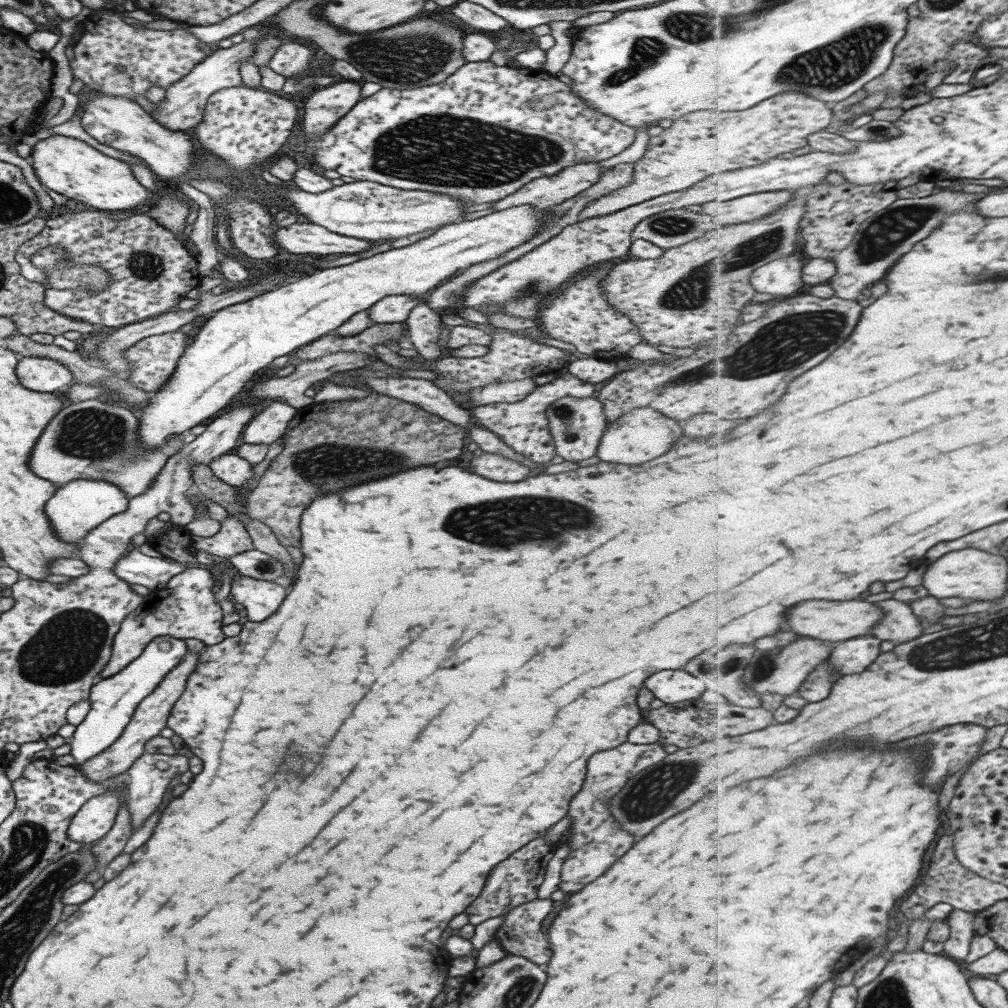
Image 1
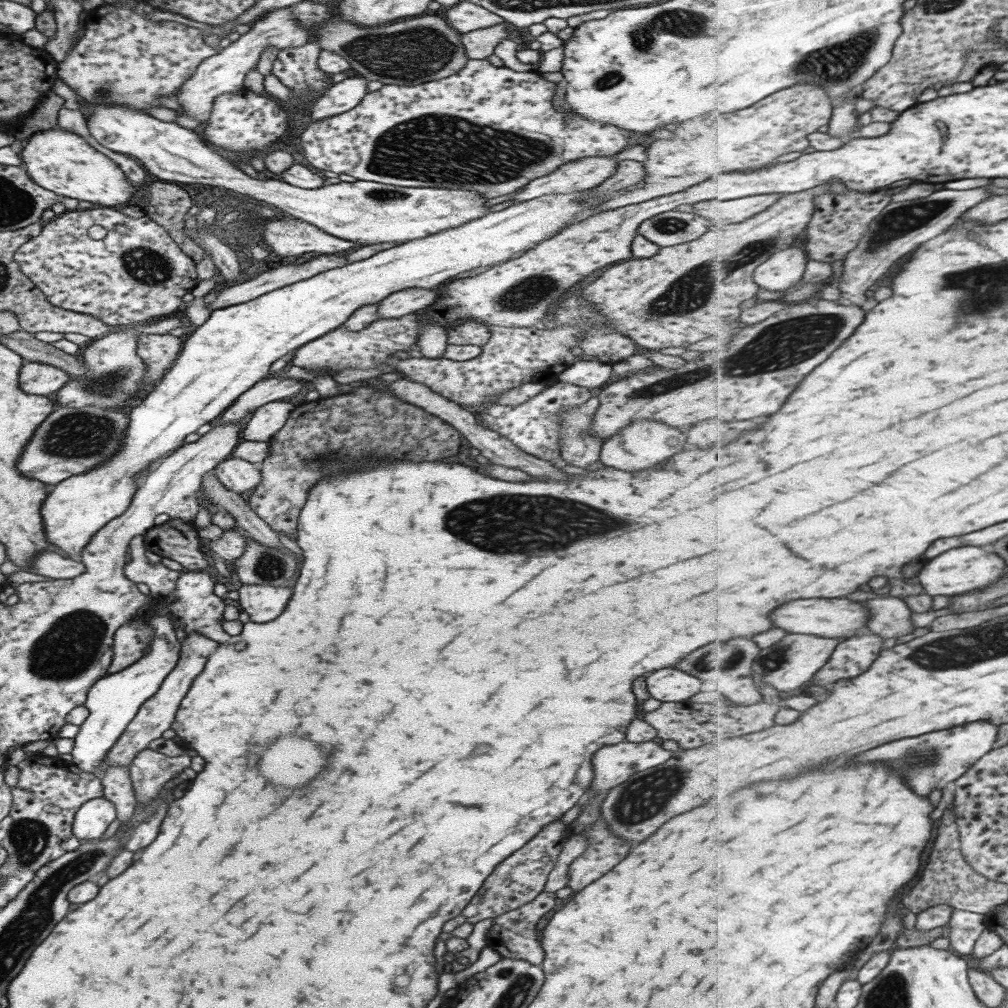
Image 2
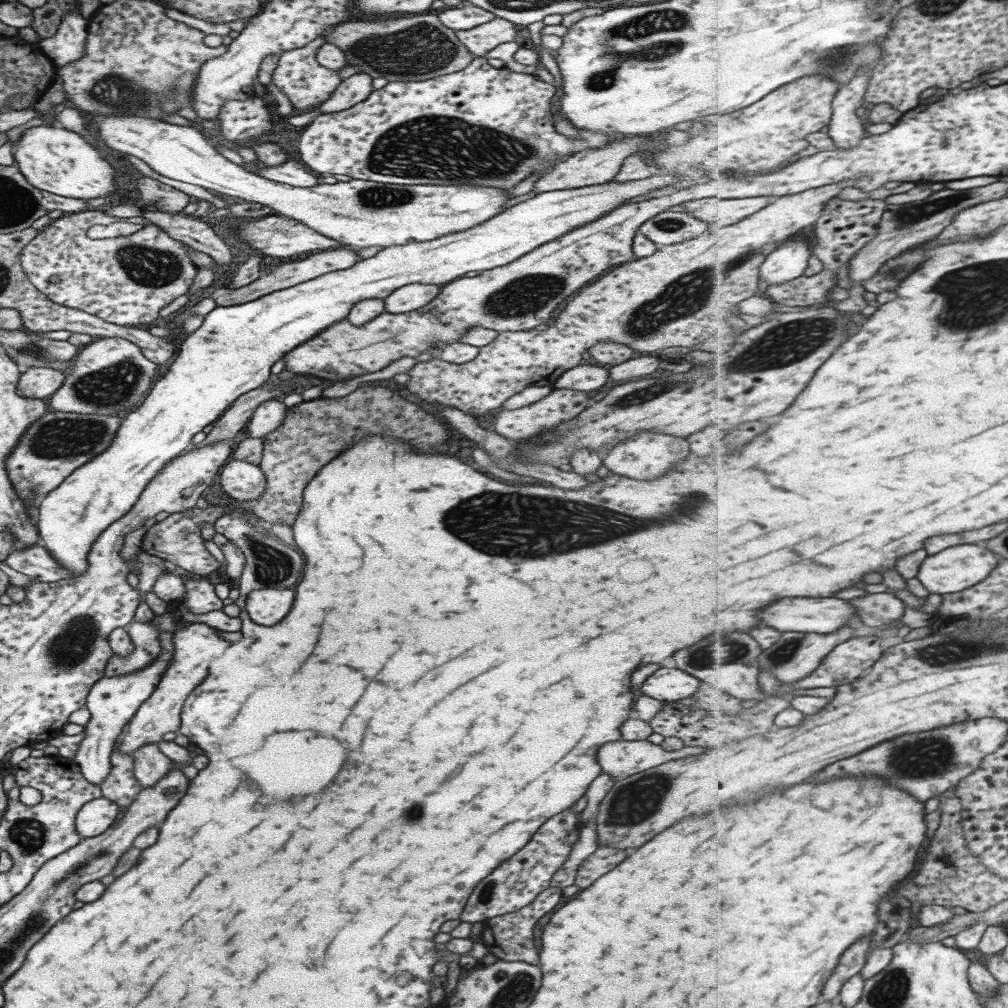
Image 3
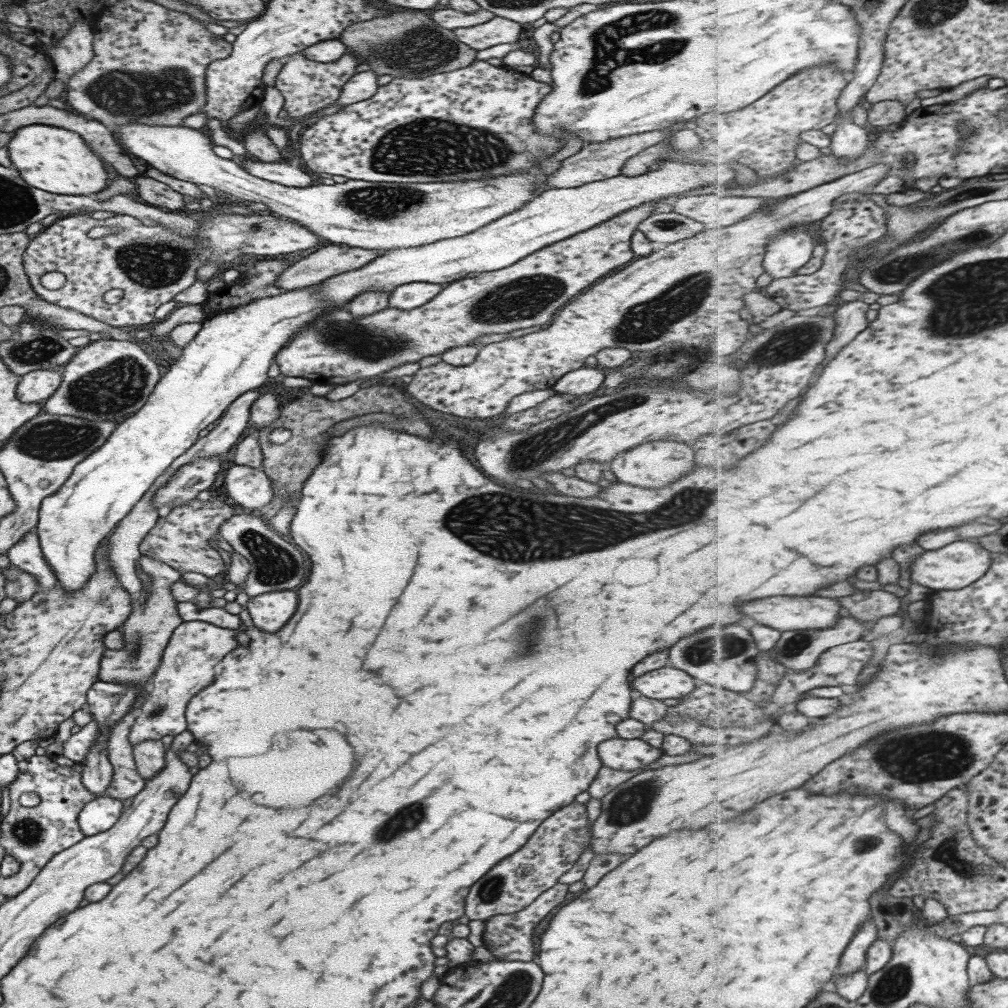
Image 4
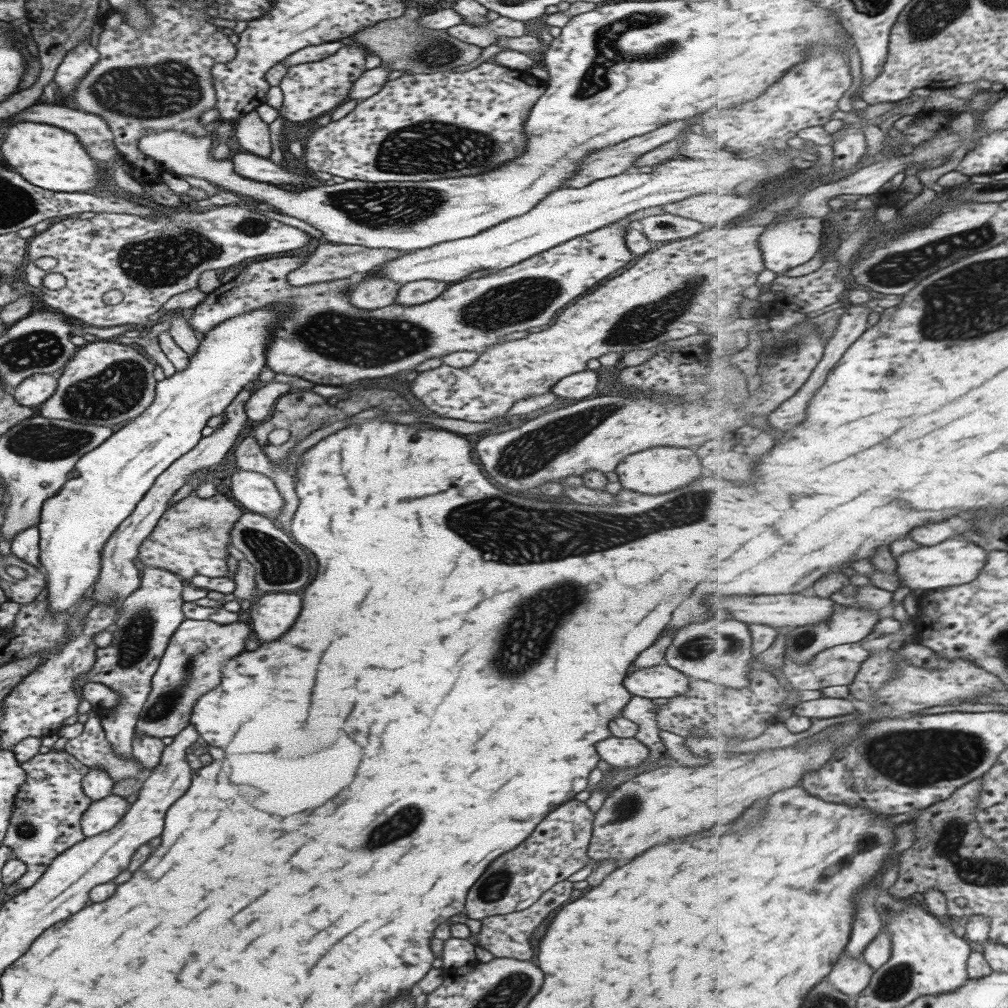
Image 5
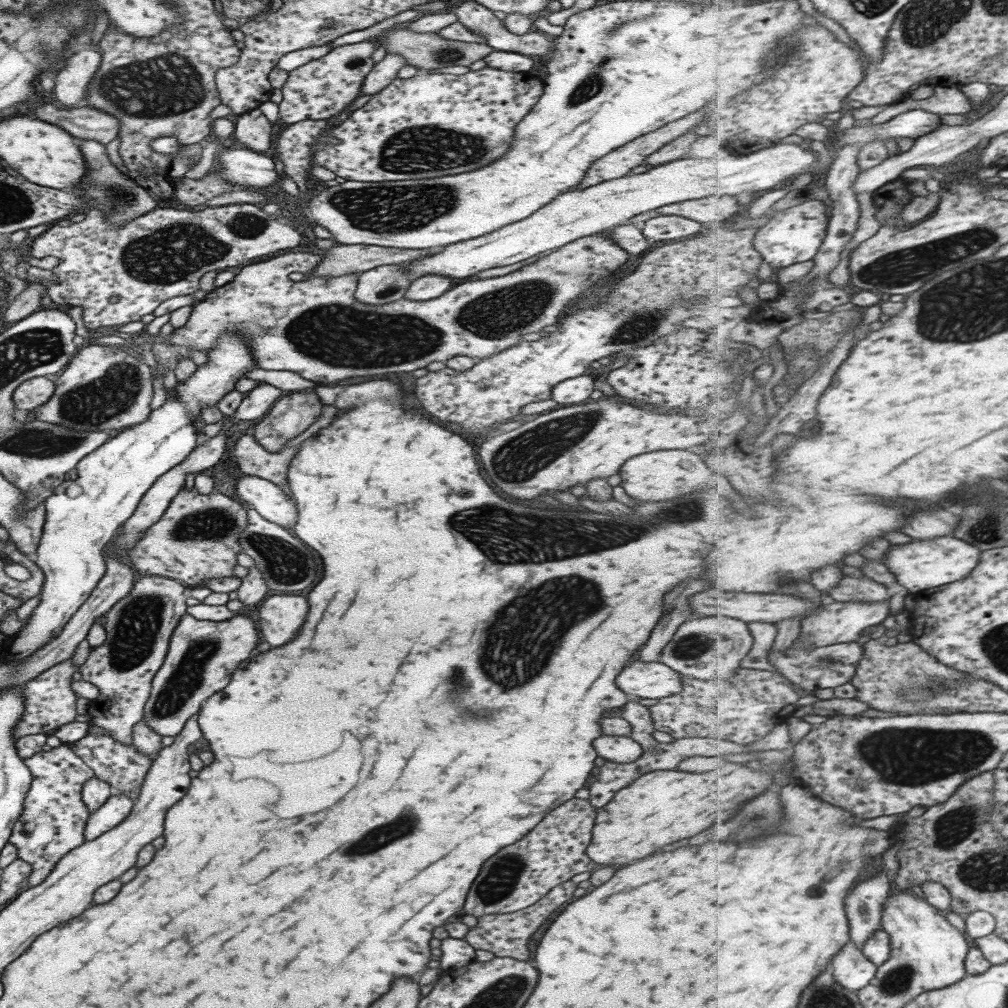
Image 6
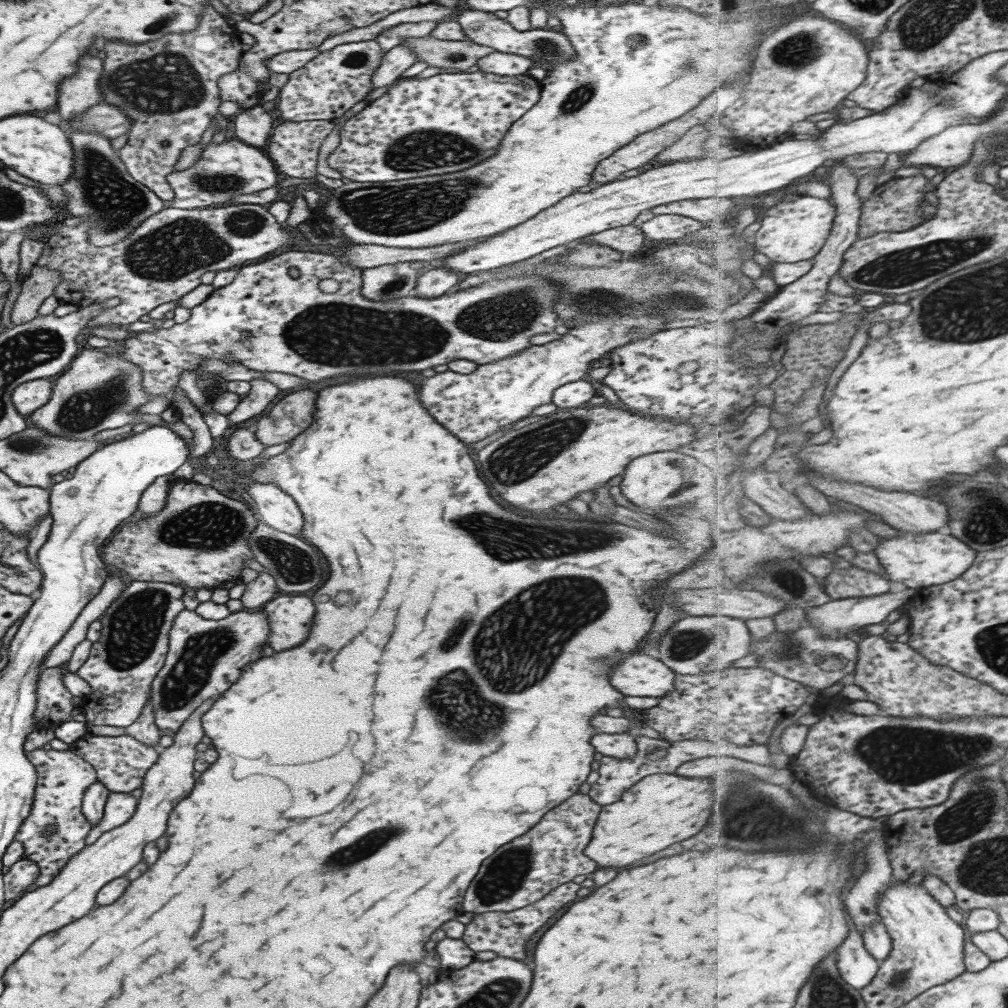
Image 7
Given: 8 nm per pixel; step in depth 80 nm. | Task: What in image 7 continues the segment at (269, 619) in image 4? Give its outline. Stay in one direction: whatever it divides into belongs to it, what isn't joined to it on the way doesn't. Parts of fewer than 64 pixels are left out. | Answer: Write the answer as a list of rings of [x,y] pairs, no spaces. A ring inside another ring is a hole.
[[[278,593],[263,605],[269,626],[268,640],[275,652],[299,646],[313,622],[313,604],[301,594],[286,596]]]

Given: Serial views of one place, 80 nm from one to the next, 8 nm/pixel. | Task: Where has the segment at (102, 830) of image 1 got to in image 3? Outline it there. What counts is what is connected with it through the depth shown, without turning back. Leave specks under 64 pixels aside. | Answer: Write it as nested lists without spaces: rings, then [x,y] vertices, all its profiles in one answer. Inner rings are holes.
[[[99,797],[85,804],[74,816],[74,829],[80,839],[99,836],[113,824],[118,806],[106,798]]]

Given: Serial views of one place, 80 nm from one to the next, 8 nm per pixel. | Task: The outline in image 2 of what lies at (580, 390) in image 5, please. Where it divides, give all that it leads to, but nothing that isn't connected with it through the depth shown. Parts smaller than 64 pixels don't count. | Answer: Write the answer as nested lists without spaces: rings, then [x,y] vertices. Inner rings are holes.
[[[577,359],[575,363],[564,368],[555,380],[583,388],[597,388],[611,378],[611,367],[611,364],[601,363],[595,359],[590,361]]]

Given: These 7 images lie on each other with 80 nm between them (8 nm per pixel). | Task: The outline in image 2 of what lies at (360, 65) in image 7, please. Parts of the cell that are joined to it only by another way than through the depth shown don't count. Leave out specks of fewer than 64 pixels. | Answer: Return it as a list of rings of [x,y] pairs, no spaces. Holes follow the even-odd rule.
[[[318,40],[281,49],[276,54],[270,73],[287,86],[293,96],[305,100],[313,92],[315,98],[315,94],[321,95],[332,84],[331,76],[318,67],[320,49]]]

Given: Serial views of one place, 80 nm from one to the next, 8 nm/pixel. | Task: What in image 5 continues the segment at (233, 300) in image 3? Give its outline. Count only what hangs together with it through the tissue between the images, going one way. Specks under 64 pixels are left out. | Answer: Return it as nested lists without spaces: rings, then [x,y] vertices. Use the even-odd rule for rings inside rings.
[[[321,241],[314,248],[313,253],[306,257],[306,261],[298,266],[295,270],[289,272],[286,276],[288,283],[291,286],[305,286],[306,284],[318,283],[321,281],[327,282],[333,279],[347,279],[357,276],[363,272],[370,272],[376,266],[385,264],[405,254],[406,251],[391,250],[388,248],[367,248],[366,246],[335,244]]]

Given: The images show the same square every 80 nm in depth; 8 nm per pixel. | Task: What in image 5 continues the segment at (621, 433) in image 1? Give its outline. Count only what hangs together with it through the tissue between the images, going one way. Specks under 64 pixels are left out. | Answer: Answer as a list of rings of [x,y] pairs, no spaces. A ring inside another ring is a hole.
[[[654,446],[641,452],[634,452],[626,456],[615,468],[618,482],[622,488],[638,494],[665,494],[677,488],[683,488],[690,482],[697,480],[704,470],[695,449],[675,448],[674,446]]]

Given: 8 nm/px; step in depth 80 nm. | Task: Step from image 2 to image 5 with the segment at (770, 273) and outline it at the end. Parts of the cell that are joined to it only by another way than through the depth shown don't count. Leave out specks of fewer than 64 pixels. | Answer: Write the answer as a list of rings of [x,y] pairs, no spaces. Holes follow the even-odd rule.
[[[787,211],[771,217],[764,234],[760,236],[760,247],[766,268],[778,275],[786,274],[791,268],[813,260],[823,247],[823,229],[827,227],[824,219],[811,219],[803,213]]]

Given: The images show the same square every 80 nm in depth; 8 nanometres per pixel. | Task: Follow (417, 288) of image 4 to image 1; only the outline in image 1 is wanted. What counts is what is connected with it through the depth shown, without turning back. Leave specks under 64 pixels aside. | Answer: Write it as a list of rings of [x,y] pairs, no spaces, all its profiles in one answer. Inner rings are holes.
[[[409,295],[384,296],[368,310],[369,318],[375,324],[403,323],[407,314],[417,306],[417,301]]]

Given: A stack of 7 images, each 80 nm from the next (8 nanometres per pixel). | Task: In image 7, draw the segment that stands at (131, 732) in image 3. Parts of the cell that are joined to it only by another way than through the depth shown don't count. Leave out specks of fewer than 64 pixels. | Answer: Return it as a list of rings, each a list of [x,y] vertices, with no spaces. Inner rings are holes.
[[[181,610],[168,631],[164,663],[151,684],[150,702],[154,723],[159,730],[175,732],[181,723],[204,701],[227,690],[241,668],[260,656],[268,640],[267,613],[236,611],[221,620],[205,620],[195,611]]]

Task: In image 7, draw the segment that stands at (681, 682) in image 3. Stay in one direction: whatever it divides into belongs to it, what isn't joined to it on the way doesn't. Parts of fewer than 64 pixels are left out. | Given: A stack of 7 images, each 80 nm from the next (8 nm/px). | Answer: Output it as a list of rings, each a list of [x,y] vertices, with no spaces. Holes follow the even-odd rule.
[[[627,654],[609,672],[609,684],[623,697],[660,699],[673,688],[674,672],[647,654]]]

